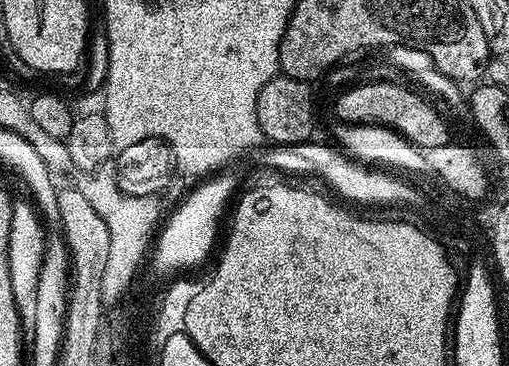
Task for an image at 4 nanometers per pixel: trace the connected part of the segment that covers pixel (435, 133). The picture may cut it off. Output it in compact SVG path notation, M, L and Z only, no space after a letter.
M370 82L367 86L351 85L337 95L332 110L343 123L377 124L397 131L418 150L437 148L452 138L452 133L438 110L430 102L425 102L418 94L405 90L402 86L393 86L390 82Z

